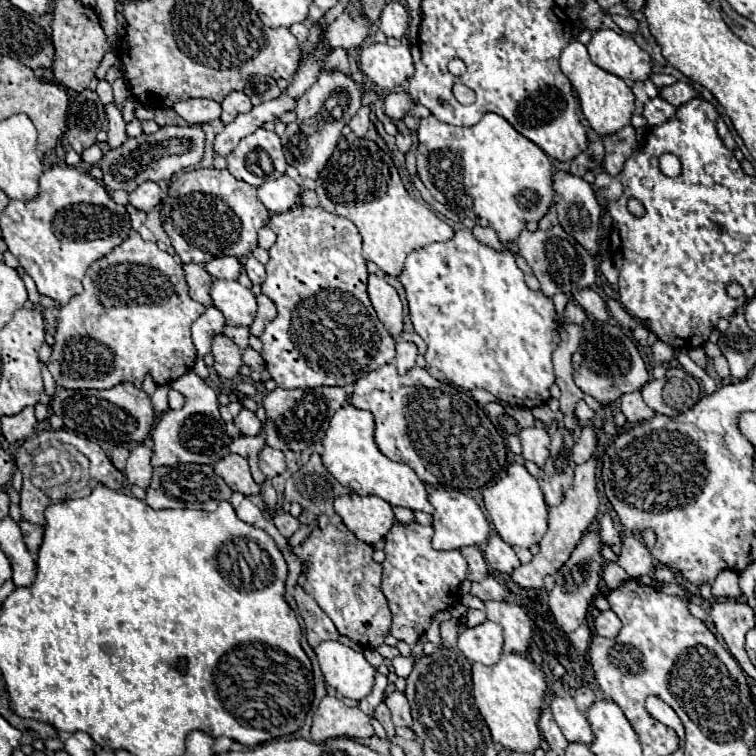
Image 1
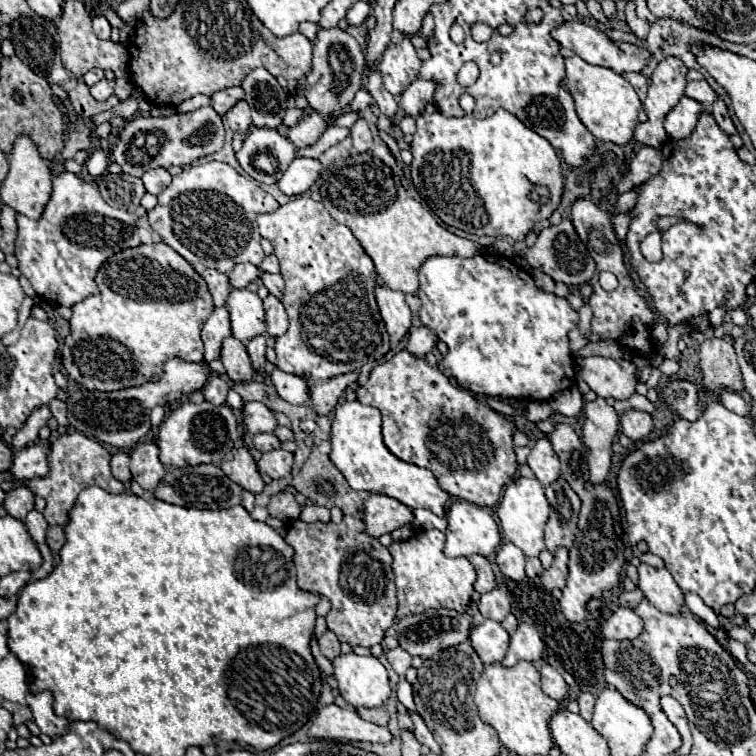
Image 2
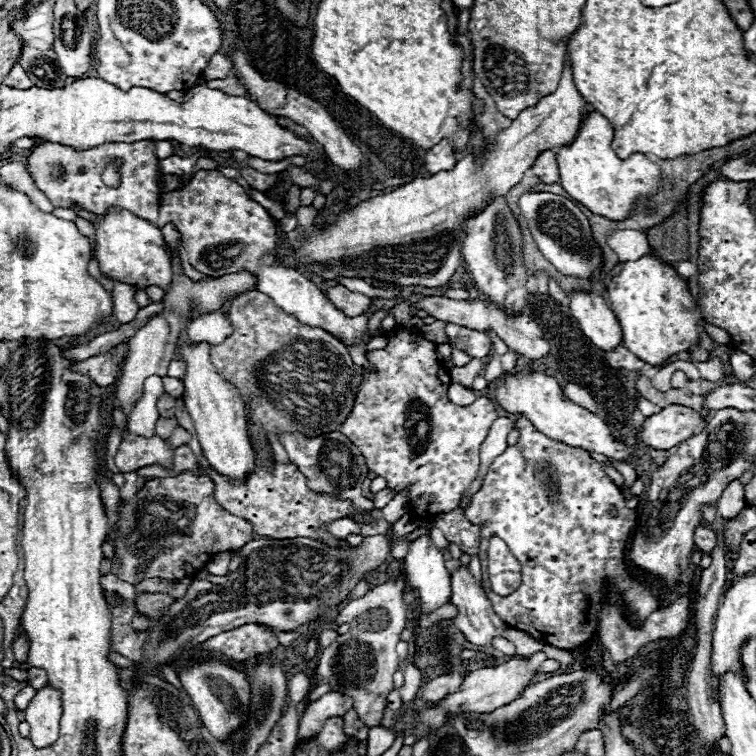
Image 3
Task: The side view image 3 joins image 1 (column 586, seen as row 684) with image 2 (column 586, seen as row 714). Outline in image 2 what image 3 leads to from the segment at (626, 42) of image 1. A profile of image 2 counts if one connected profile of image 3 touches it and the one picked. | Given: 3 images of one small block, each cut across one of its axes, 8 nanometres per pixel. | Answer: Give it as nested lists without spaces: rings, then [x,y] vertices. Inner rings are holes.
[[[572,20],[572,22],[564,22],[562,26],[554,28],[552,30],[552,38],[564,46],[564,48],[570,48],[574,54],[578,54],[580,58],[584,58],[586,62],[590,64],[596,64],[596,66],[606,66],[606,68],[612,68],[616,70],[618,74],[622,72],[640,72],[646,62],[648,62],[648,52],[646,48],[642,46],[632,46],[632,44],[626,44],[626,42],[612,42],[604,32],[600,32],[598,28],[592,28],[592,26],[586,26],[584,22],[580,20]]]

